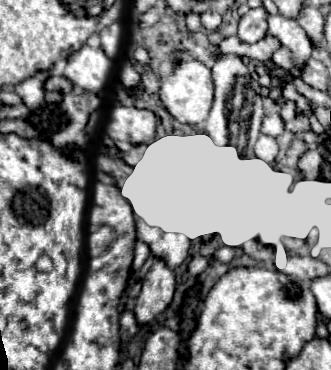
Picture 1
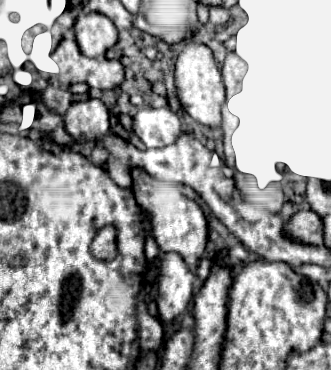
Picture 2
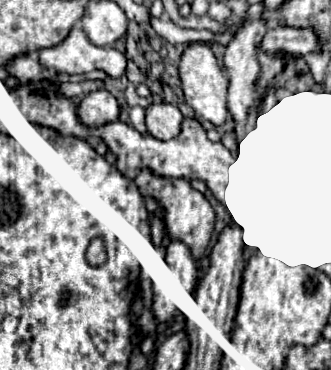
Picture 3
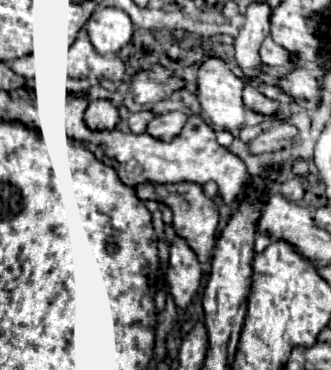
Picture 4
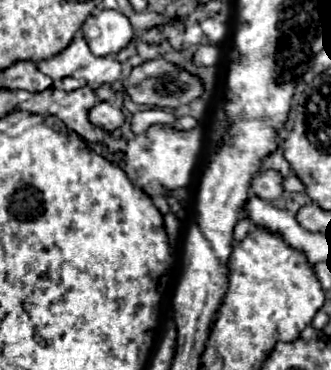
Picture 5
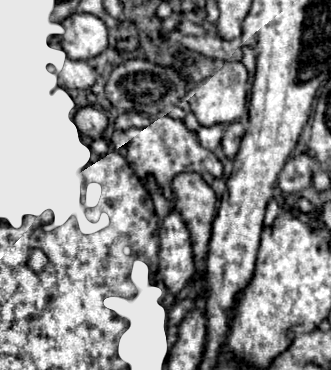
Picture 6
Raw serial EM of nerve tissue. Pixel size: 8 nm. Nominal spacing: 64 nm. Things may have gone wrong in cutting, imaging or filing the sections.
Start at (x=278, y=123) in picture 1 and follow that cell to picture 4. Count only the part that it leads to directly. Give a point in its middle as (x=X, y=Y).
(x=268, y=142)

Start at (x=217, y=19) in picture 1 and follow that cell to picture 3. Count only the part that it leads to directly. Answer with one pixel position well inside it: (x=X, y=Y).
(x=217, y=12)

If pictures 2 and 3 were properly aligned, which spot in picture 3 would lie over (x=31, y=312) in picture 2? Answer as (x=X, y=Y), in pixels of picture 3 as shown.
(x=27, y=316)

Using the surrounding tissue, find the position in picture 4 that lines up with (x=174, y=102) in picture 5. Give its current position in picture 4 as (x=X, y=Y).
(x=168, y=98)

